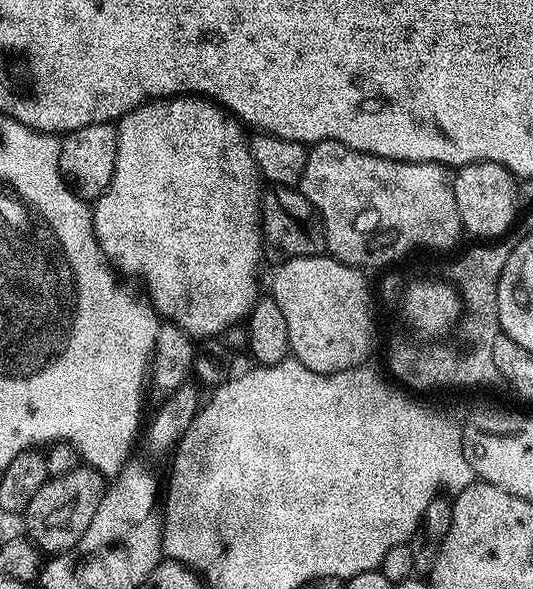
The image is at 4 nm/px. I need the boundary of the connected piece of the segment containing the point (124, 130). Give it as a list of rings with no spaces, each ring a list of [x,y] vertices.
[[[187,95],[174,97],[172,100],[152,101],[141,105],[138,109],[132,109],[126,117],[116,122],[115,171],[111,175],[111,183],[105,188],[105,192],[96,198],[92,206],[93,234],[97,237],[99,247],[105,252],[105,256],[110,262],[115,263],[118,270],[126,269],[127,272],[142,277],[146,287],[149,288],[148,300],[158,314],[166,322],[187,330],[190,337],[194,339],[218,336],[228,325],[238,324],[242,319],[248,318],[253,304],[259,300],[257,264],[261,261],[261,249],[263,250],[260,223],[263,185],[249,150],[249,141],[241,132],[243,132],[242,128],[232,116],[226,115],[223,109],[216,107],[212,102]]]

